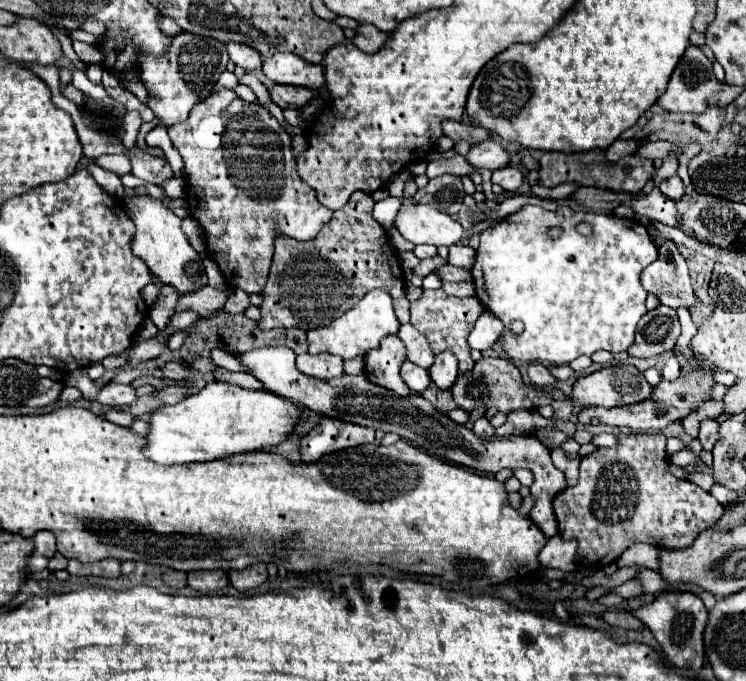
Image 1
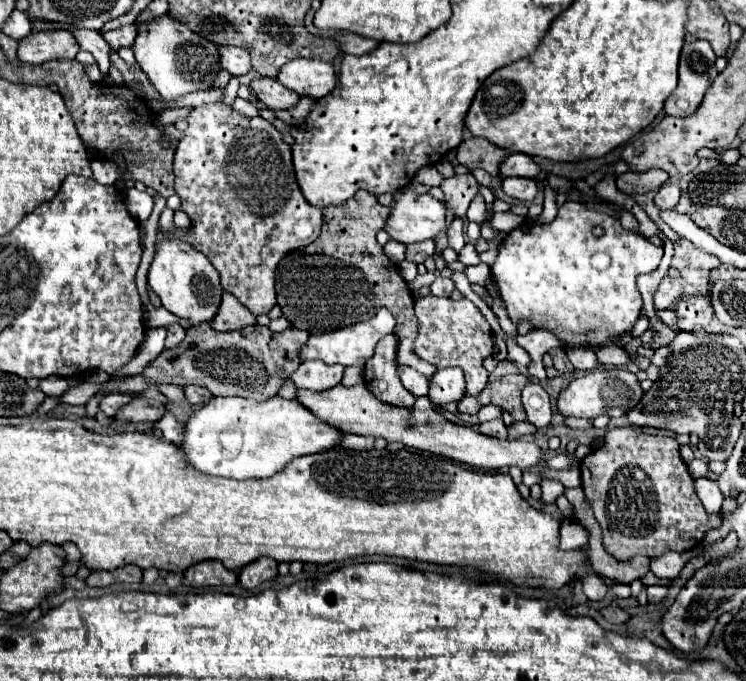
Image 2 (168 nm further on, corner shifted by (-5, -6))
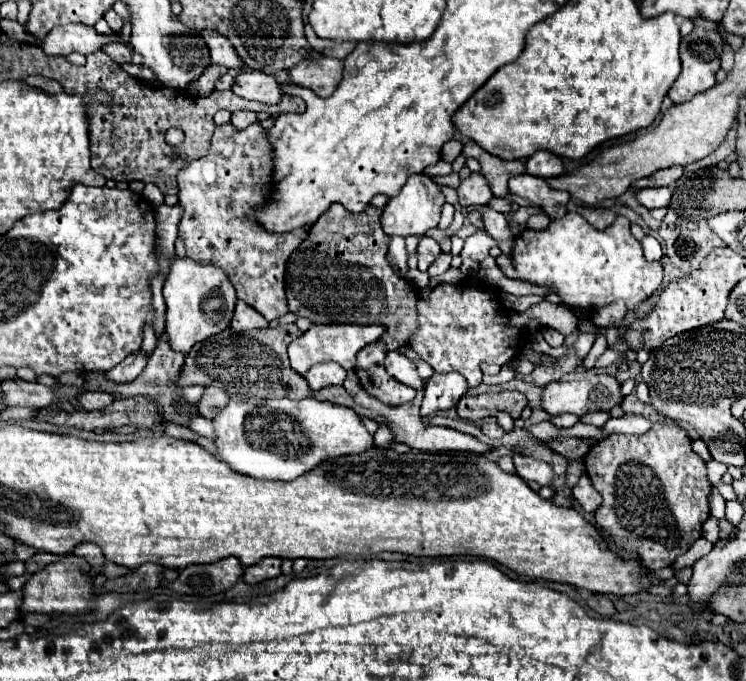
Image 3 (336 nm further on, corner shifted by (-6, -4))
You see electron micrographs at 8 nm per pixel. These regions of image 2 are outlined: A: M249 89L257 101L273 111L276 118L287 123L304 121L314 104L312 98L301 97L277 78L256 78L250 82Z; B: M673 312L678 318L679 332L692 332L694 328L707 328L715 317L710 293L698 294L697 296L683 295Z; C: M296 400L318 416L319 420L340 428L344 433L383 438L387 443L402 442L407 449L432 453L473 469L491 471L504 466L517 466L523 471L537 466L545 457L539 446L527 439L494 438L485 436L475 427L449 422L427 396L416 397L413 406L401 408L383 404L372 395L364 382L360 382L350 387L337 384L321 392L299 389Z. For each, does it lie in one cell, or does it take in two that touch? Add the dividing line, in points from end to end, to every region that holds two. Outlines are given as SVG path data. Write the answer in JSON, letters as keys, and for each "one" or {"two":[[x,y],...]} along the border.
{"A":{"two":[[300,96],[290,107],[272,110]]},"B":"one","C":"one"}

